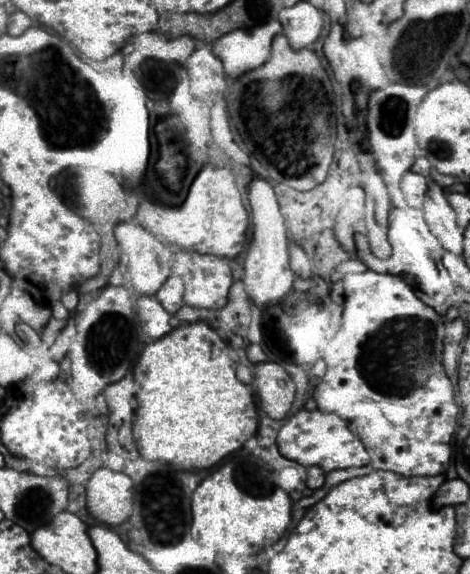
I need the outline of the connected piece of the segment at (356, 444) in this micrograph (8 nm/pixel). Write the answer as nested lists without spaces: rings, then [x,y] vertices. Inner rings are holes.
[[[301,409],[293,417],[289,417],[277,433],[277,447],[285,459],[297,461],[303,467],[319,467],[325,473],[335,469],[363,467],[371,461],[361,439],[347,427],[347,423],[335,413],[323,413],[319,409]]]

